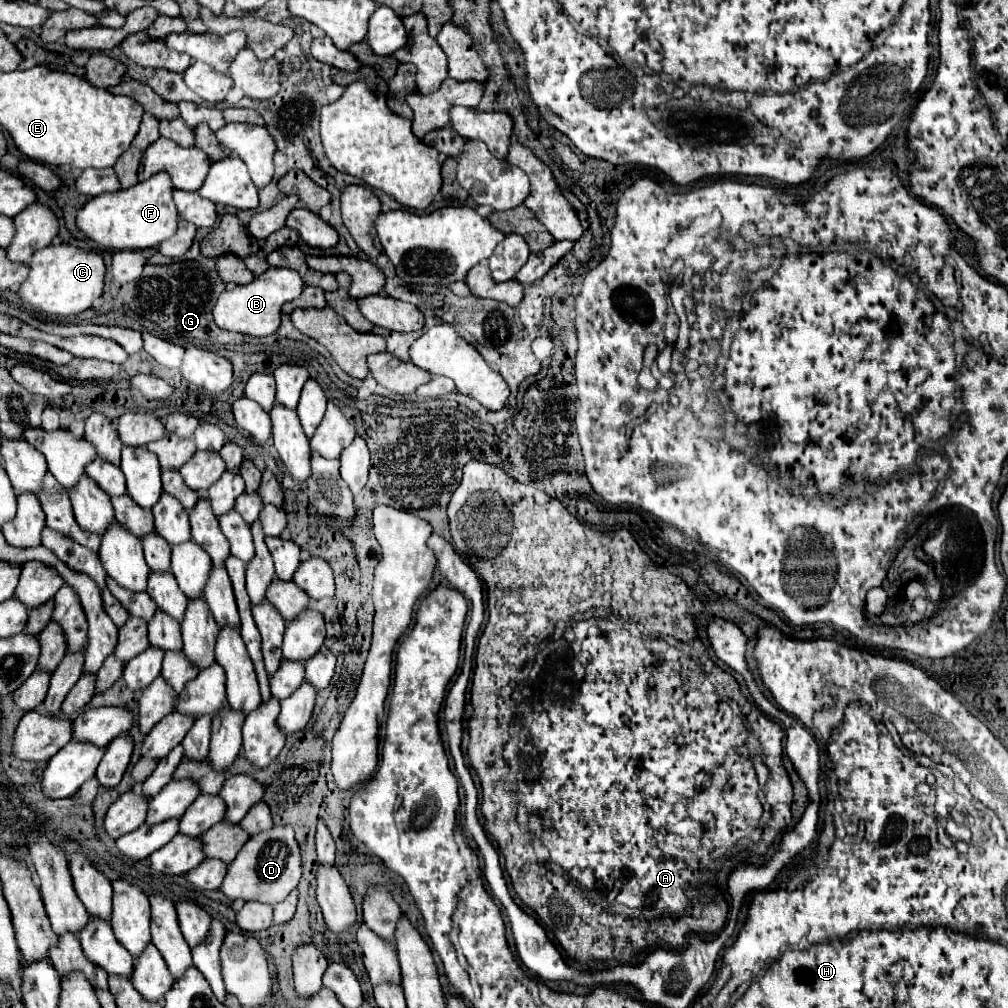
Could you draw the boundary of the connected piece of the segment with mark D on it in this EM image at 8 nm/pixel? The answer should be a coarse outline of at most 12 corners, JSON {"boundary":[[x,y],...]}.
{"boundary":[[290,826],[252,836],[220,892],[274,906],[298,886]]}

